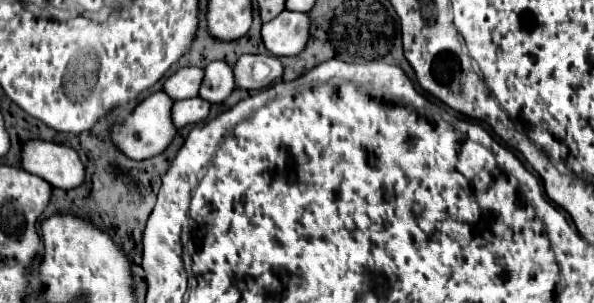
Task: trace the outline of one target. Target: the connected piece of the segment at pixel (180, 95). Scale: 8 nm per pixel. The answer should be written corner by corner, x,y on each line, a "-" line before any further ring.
183,67
177,73
173,73
165,83
163,83
163,91
173,99
189,99
189,97
197,97
199,87
203,81
203,69
199,67

